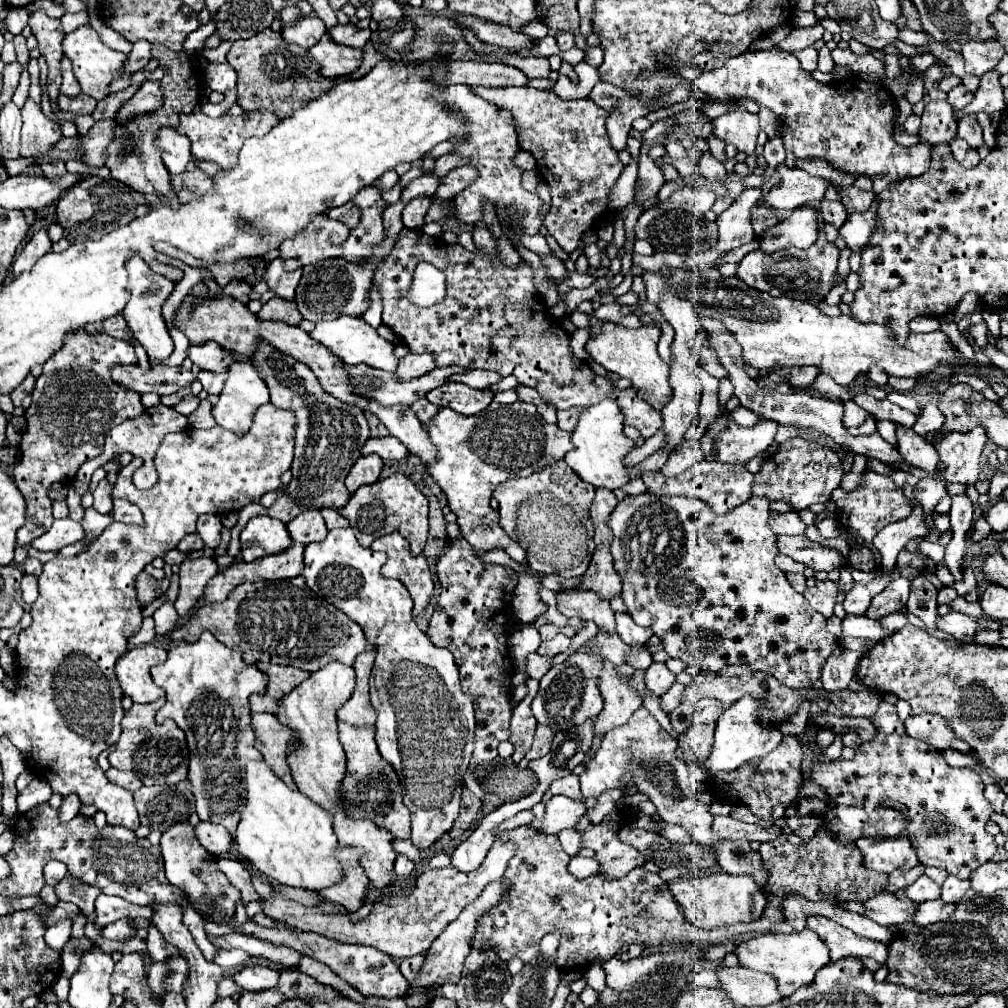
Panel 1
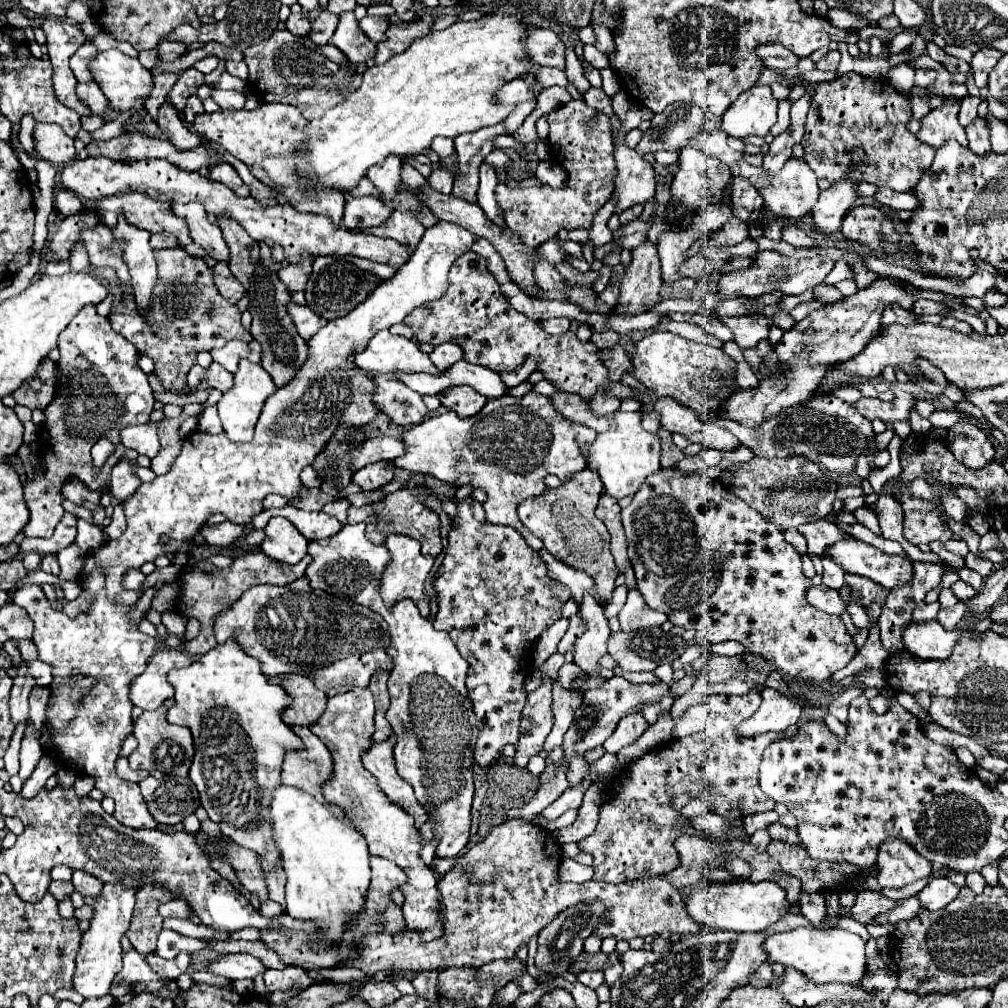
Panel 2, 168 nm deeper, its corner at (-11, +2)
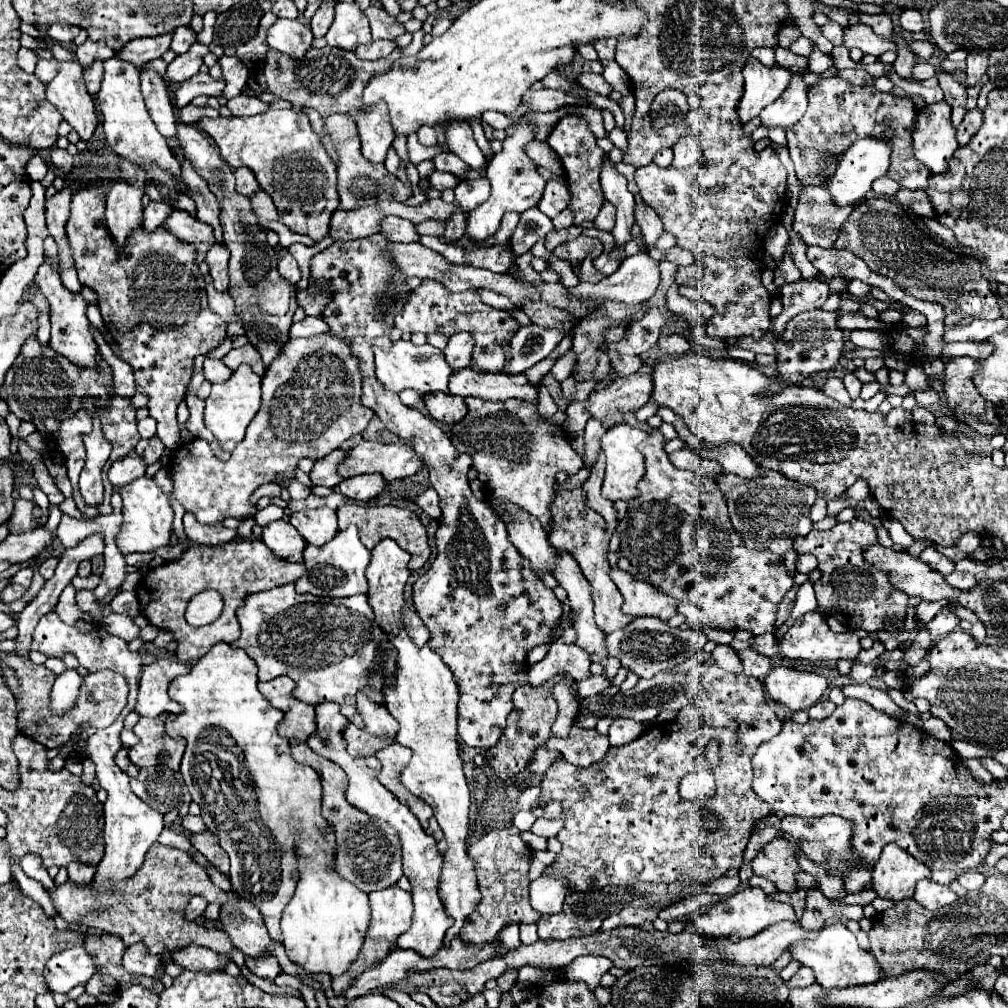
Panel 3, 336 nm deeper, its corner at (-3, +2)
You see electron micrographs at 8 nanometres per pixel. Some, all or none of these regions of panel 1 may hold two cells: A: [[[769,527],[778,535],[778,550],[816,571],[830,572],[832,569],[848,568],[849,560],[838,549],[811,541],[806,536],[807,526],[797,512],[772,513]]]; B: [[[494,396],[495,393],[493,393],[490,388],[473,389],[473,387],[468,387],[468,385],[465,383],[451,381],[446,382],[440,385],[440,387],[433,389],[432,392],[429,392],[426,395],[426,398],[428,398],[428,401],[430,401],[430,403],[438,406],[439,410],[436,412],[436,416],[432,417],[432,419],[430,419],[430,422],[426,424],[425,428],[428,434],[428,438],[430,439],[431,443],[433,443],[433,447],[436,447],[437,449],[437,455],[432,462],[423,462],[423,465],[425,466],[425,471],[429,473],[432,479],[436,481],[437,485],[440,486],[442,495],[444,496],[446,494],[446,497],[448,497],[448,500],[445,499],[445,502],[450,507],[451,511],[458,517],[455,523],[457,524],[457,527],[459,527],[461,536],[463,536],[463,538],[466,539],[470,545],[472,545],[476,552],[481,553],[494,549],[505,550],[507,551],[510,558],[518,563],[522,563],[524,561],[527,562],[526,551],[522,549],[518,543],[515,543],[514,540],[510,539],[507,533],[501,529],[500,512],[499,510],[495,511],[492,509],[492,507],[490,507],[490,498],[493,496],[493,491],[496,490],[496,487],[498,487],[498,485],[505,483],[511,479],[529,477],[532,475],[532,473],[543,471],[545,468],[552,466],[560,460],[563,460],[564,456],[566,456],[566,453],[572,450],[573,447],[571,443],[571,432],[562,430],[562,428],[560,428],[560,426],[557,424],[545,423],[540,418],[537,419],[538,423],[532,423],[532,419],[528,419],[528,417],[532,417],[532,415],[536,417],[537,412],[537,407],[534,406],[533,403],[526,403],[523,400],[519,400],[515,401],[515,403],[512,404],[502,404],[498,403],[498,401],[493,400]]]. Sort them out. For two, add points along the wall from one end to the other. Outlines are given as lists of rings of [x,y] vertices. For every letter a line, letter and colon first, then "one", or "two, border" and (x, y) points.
A: two, border (805, 534), (781, 534), (778, 536)
B: two, border (492, 399), (488, 406), (470, 415), (461, 414), (449, 407), (439, 408)

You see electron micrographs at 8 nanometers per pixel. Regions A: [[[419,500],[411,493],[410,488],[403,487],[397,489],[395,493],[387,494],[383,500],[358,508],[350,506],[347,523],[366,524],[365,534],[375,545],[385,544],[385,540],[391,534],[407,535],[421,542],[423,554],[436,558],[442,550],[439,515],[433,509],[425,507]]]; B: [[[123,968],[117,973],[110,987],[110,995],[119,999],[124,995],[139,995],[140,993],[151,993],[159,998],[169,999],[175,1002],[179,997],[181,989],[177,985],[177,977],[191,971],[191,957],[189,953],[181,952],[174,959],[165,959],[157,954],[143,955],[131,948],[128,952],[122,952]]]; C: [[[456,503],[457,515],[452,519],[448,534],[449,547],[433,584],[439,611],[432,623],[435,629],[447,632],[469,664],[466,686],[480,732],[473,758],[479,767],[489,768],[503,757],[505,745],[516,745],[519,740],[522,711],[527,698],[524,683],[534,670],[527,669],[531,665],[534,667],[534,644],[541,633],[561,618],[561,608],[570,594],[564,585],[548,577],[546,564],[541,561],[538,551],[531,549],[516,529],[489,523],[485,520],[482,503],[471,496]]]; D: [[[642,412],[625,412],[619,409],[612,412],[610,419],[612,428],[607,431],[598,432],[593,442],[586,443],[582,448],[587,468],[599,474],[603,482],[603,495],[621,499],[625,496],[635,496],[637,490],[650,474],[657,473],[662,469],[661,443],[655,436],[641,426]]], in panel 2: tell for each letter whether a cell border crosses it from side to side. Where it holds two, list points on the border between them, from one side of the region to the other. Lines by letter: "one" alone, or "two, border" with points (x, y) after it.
A: one
B: two, border (146, 955), (146, 962), (162, 978), (175, 980)
C: one
D: one

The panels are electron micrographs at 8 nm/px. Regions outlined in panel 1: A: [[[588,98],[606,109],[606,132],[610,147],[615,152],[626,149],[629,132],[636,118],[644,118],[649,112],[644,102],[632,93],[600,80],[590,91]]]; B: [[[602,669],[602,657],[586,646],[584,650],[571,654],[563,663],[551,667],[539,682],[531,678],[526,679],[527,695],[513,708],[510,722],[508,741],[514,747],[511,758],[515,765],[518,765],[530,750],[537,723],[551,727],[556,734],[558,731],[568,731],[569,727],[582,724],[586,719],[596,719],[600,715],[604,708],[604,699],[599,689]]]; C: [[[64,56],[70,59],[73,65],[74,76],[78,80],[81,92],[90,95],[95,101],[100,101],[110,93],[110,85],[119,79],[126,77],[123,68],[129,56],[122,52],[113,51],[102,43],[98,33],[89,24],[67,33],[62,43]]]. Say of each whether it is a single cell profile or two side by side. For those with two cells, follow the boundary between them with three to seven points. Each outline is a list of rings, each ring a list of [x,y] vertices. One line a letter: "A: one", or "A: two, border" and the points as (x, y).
A: one
B: two, border (539, 682), (538, 689), (530, 704), (531, 712), (537, 722)
C: one

